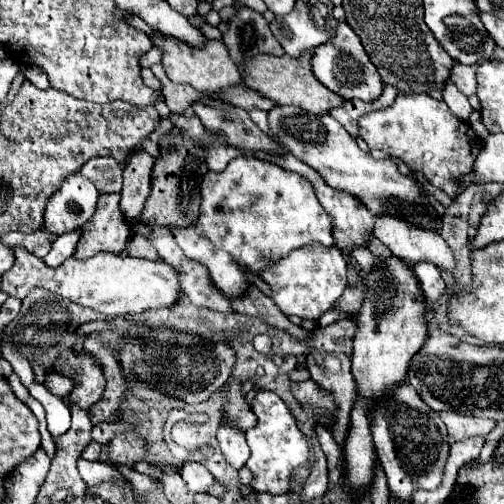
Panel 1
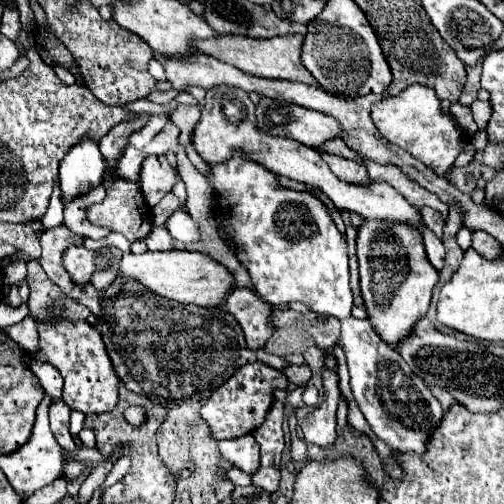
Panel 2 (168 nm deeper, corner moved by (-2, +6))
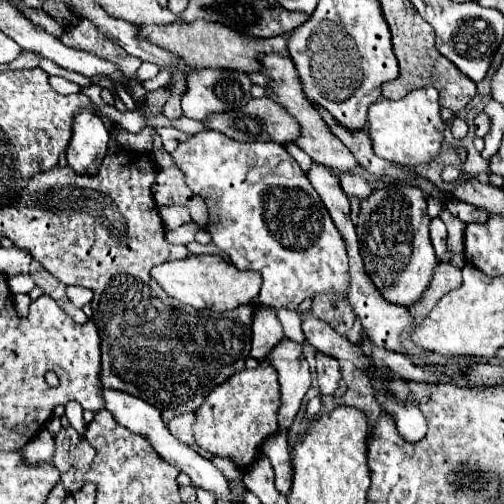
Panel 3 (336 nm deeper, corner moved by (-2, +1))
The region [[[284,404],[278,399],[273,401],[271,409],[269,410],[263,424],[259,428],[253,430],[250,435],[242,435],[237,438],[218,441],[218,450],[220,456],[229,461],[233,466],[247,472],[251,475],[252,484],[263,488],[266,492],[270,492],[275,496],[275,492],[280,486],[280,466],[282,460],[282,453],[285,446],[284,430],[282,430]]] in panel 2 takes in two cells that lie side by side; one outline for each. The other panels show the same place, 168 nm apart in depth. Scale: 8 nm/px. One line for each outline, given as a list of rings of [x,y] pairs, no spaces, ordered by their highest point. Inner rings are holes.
[[[278,399],[273,401],[263,424],[253,430],[251,435],[260,446],[260,467],[252,473],[254,486],[263,488],[275,496],[280,486],[280,466],[285,446],[284,430],[282,430],[284,404]]]
[[[251,434],[220,440],[218,450],[222,458],[249,475],[260,467],[260,446]]]

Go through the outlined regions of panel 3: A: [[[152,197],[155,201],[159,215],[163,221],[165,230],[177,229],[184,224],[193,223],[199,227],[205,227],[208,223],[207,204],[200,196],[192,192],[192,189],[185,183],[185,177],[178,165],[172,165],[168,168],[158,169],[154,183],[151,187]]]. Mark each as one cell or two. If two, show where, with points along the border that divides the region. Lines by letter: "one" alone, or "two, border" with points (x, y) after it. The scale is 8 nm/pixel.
A: two, border (158, 208), (167, 204), (182, 204), (188, 210), (192, 220)

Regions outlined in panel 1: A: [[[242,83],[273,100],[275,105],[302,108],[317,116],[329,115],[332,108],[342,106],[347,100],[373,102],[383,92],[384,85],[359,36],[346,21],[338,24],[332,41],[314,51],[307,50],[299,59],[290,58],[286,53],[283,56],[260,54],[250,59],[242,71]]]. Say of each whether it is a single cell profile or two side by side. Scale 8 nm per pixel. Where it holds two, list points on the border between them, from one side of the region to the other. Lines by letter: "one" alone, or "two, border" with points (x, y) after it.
A: two, border (314, 51), (310, 59), (312, 72), (328, 89), (346, 100)

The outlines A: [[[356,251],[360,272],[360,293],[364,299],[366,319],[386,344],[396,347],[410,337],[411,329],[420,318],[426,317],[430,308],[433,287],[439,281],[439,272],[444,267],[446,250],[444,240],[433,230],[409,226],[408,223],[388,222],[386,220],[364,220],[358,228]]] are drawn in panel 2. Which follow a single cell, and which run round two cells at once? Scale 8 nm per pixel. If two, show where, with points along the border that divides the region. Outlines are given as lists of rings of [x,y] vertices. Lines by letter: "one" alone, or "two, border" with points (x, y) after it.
A: two, border (421, 230), (422, 242), (427, 258), (439, 271)

